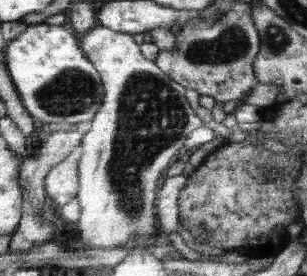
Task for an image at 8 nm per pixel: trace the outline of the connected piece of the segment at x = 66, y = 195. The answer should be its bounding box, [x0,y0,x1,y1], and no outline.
[46,151,79,207]

